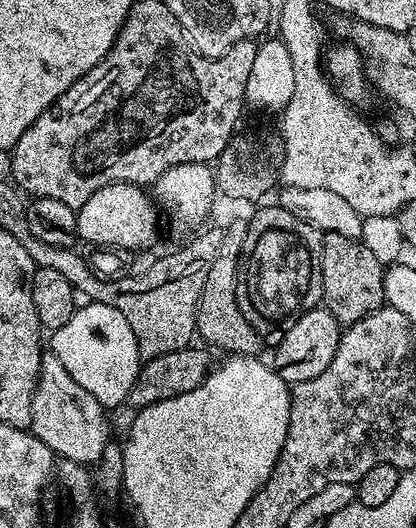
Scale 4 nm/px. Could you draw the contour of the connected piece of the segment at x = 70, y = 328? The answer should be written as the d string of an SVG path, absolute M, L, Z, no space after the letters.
M92 301L84 305L78 306L69 320L52 332L51 351L63 361L63 369L71 373L74 383L88 398L112 409L128 400L137 380L139 356L135 333L131 333L131 325L127 325L127 317L119 309Z

